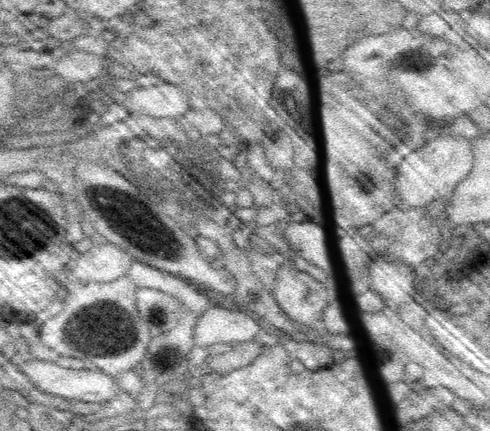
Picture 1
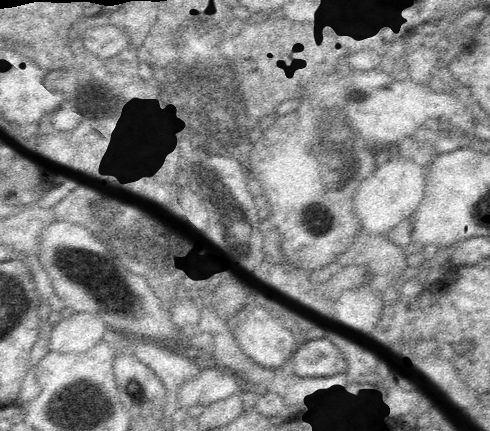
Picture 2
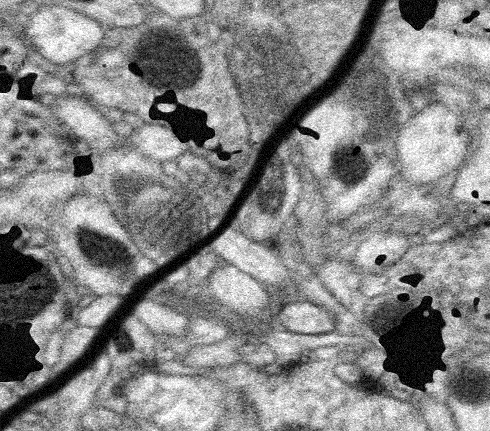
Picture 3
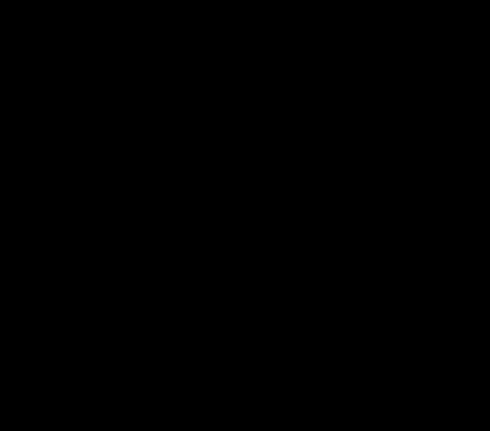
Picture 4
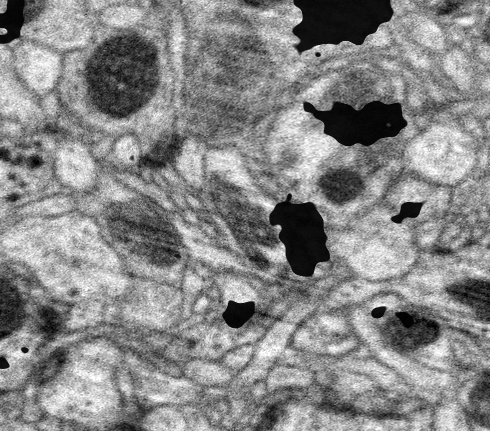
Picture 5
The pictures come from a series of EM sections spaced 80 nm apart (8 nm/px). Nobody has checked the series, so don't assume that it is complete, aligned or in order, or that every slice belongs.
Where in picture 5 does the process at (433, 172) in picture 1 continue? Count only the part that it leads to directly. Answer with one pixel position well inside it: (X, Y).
(445, 154)

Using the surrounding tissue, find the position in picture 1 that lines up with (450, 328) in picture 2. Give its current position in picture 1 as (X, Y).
(484, 299)

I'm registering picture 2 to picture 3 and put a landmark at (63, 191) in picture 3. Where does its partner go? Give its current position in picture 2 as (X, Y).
(42, 216)

